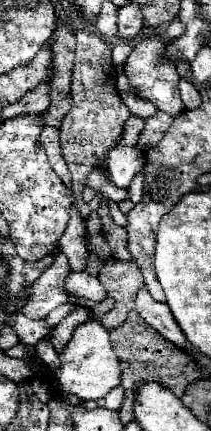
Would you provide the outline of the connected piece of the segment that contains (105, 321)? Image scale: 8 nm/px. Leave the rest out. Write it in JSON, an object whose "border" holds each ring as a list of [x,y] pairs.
{"border":[[[108,259],[104,263],[104,267],[98,273],[98,279],[106,289],[108,296],[116,299],[114,309],[110,309],[100,319],[102,327],[106,331],[112,331],[112,329],[120,327],[124,323],[128,311],[134,309],[136,291],[144,285],[144,279],[134,261],[124,263],[124,261],[116,261],[116,259]]]}

